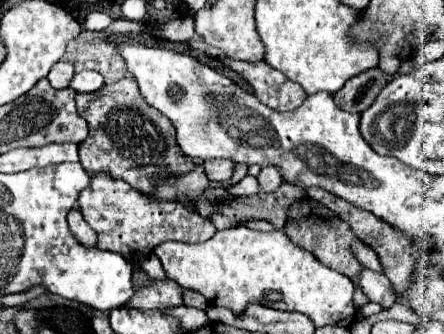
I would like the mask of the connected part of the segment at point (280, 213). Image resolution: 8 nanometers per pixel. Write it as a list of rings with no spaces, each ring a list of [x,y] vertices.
[[[284,181],[280,189],[276,189],[276,193],[258,193],[240,199],[228,197],[228,201],[224,201],[224,205],[210,219],[218,231],[236,227],[240,225],[240,221],[252,221],[252,219],[270,221],[276,229],[282,229],[286,223],[288,205],[304,197],[306,191],[302,187]]]

